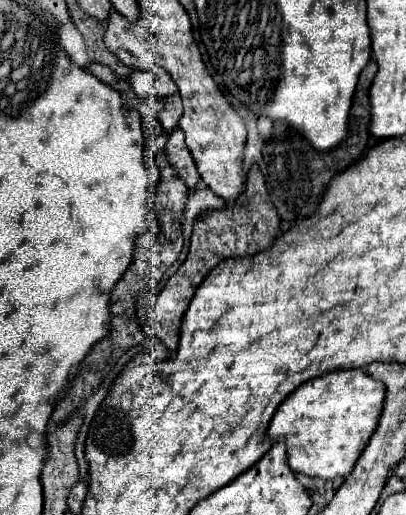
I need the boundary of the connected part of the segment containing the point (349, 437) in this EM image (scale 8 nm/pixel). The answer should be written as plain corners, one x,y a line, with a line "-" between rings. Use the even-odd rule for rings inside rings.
363,369
331,371
303,383
277,407
267,439
287,445
289,467
295,473
319,479
347,477
377,427
383,399
383,383
369,377

